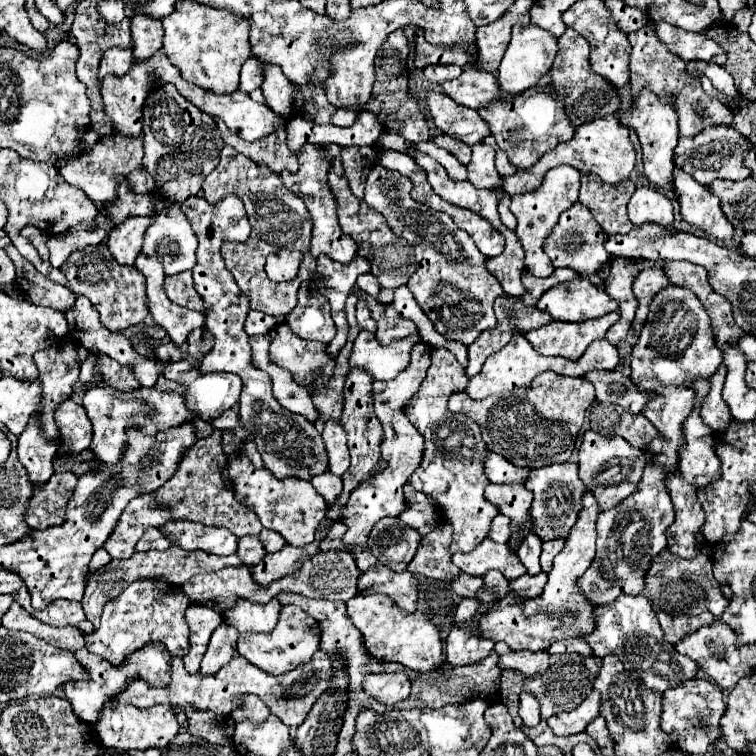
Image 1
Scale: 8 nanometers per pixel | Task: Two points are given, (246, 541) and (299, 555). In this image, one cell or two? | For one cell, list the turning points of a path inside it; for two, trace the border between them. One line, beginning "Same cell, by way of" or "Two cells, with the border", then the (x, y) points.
Two cells, with the border (253, 567), (259, 564), (259, 562), (261, 562), (261, 560), (268, 553)

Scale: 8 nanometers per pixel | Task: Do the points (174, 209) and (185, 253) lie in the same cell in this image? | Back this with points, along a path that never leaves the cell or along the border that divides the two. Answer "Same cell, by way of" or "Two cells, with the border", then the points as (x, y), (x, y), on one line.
Same cell, by way of (180, 231)

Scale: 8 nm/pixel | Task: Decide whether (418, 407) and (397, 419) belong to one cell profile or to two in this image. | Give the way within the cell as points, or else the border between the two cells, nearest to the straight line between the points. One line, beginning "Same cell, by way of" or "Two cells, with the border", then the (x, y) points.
Two cells, with the border (423, 450), (425, 438), (409, 420), (406, 409), (409, 402), (415, 397), (415, 394), (419, 393), (419, 388), (421, 388), (428, 369)

